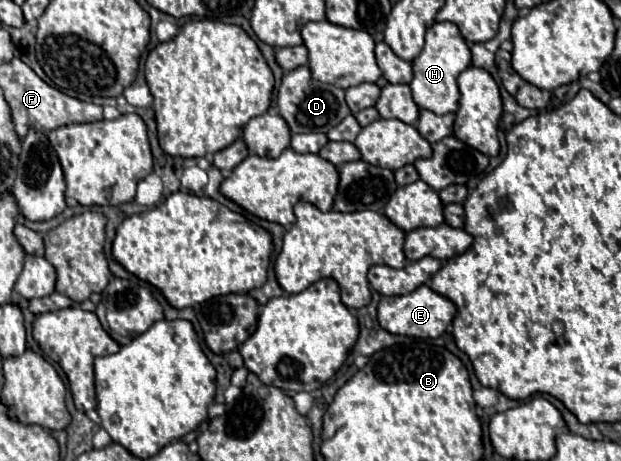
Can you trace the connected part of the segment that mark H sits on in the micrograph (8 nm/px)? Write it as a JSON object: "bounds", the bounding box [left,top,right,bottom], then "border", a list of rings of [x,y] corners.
{"bounds":[411,23,471,115],"border":[[[435,23],[425,33],[425,47],[419,57],[413,59],[413,81],[411,91],[413,99],[421,109],[435,111],[437,115],[457,111],[459,107],[459,87],[457,77],[471,65],[471,51],[457,29],[455,23]]]}

